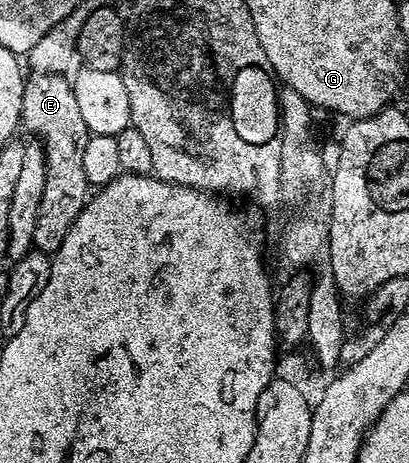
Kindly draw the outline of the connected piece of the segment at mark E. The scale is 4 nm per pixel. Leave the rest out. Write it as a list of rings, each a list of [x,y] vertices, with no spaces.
[[[32,74],[24,85],[20,120],[22,130],[27,130],[31,137],[42,143],[47,152],[45,193],[41,193],[41,209],[37,209],[31,246],[54,256],[89,198],[89,184],[85,177],[85,145],[89,132],[81,117],[81,109],[77,109],[71,79],[67,75]]]

